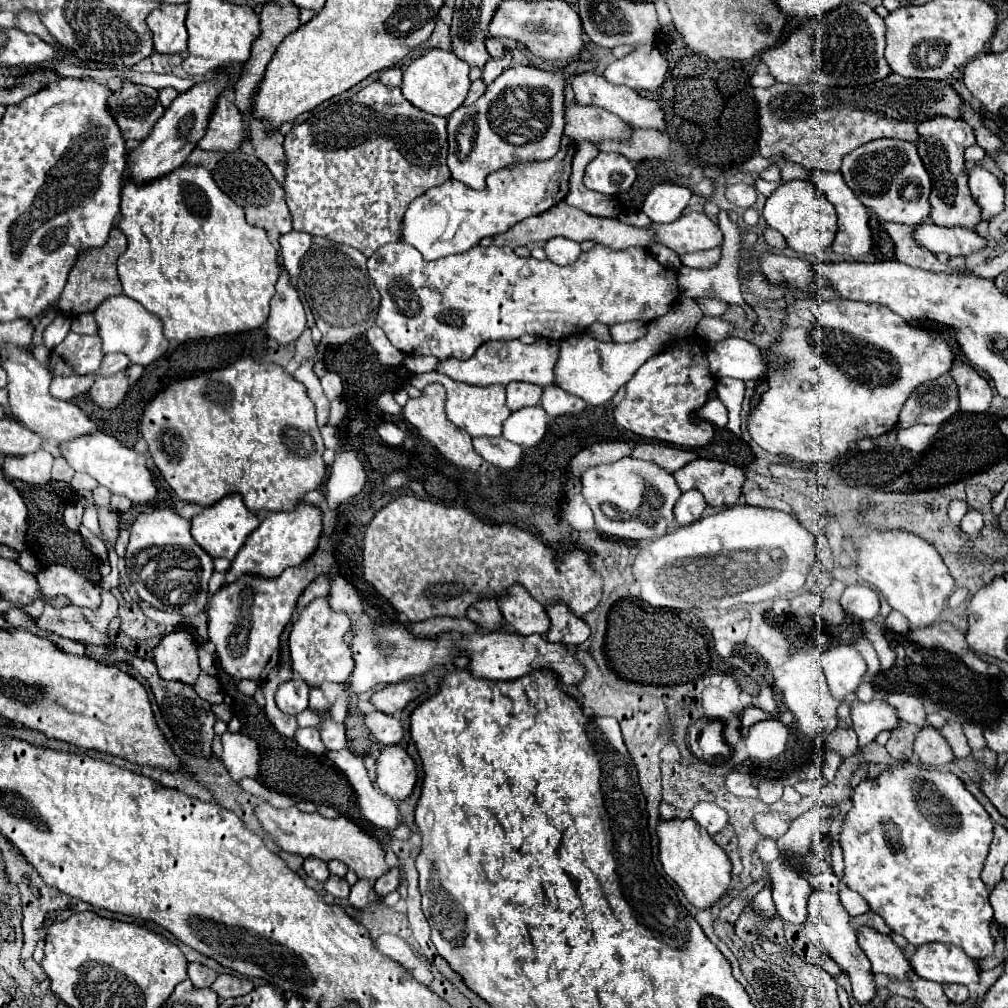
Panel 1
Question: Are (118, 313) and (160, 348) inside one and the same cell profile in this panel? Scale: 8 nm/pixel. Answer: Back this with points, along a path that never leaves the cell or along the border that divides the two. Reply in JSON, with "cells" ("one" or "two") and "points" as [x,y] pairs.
{"cells":"one","points":[[148,321],[155,344]]}

